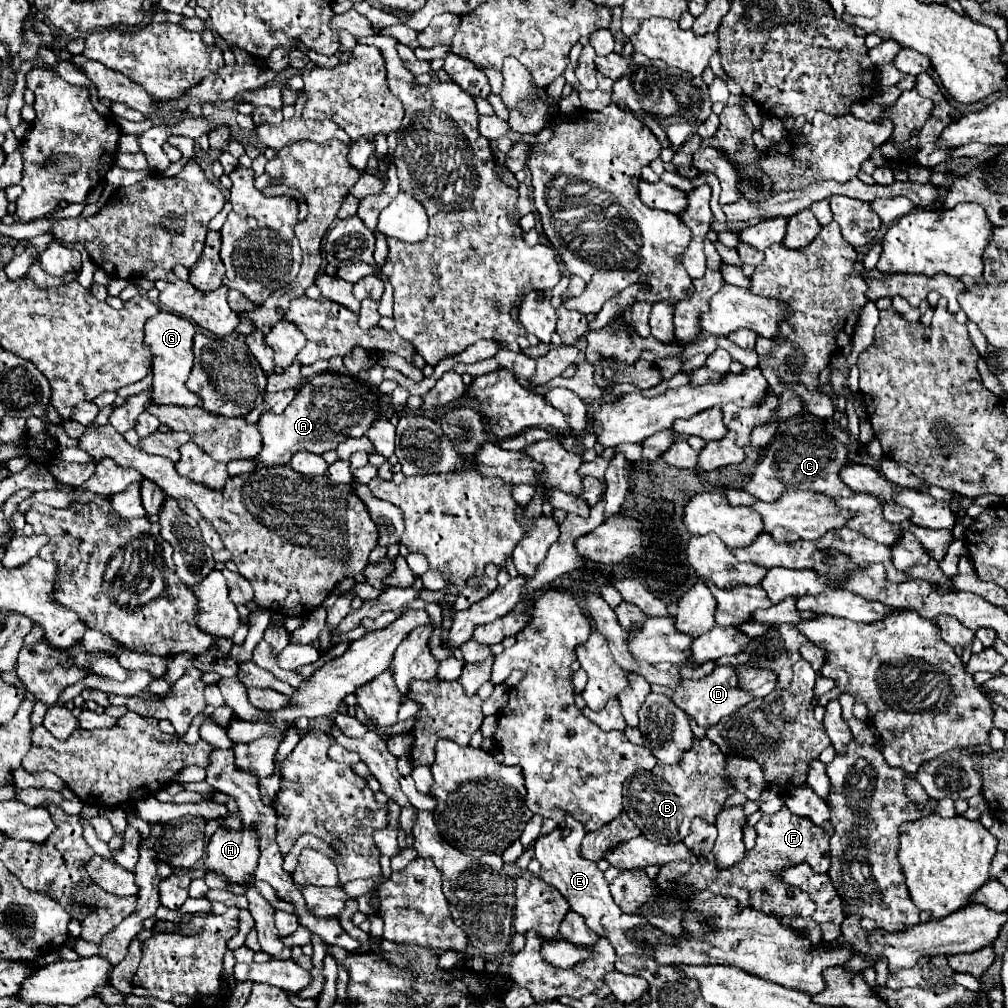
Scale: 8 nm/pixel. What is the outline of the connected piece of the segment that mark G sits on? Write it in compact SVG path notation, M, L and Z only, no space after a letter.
M160 312L152 320L146 322L146 344L150 346L154 354L152 372L154 372L154 384L152 384L152 402L154 404L174 404L174 406L198 406L202 400L198 394L190 392L186 388L188 374L192 370L194 354L192 354L192 338L194 338L194 326L172 312Z

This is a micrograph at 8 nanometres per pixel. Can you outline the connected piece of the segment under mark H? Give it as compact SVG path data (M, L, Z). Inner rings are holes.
M242 826L242 830L216 830L206 848L206 872L214 870L230 878L234 884L248 880L258 862L258 834Z

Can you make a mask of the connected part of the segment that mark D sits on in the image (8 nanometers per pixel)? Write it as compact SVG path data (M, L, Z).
M716 666L712 670L712 674L706 674L700 680L680 680L680 688L676 688L672 702L680 710L684 710L688 716L692 716L698 722L698 726L706 728L706 726L718 724L720 718L724 718L724 716L732 716L742 706L752 702L752 698L754 696L748 690L742 690L736 670L732 666Z

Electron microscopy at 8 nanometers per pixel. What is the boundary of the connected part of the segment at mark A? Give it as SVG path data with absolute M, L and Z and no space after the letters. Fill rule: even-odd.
M322 372L304 382L296 398L288 404L284 414L264 412L258 430L262 434L262 452L256 462L262 464L288 464L298 450L324 454L334 450L346 438L360 438L380 414L380 392L366 384L362 378L344 372Z

